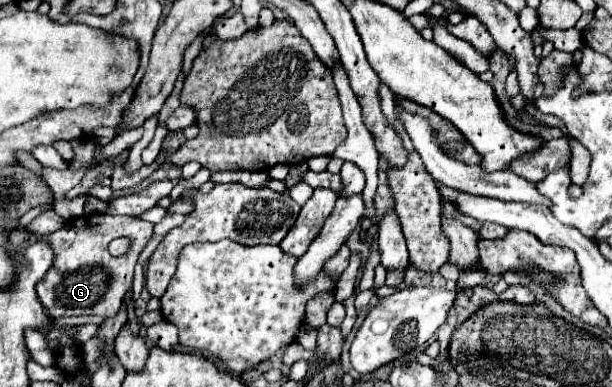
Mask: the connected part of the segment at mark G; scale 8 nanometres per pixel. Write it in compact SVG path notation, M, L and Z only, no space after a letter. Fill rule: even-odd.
M84 214L50 236L38 236L38 240L50 240L56 260L46 278L38 284L38 296L50 318L60 316L84 316L98 314L112 318L132 286L134 264L152 236L152 224L136 216L112 216L112 214ZM114 238L128 238L130 248L126 254L114 258L108 252L108 244Z

